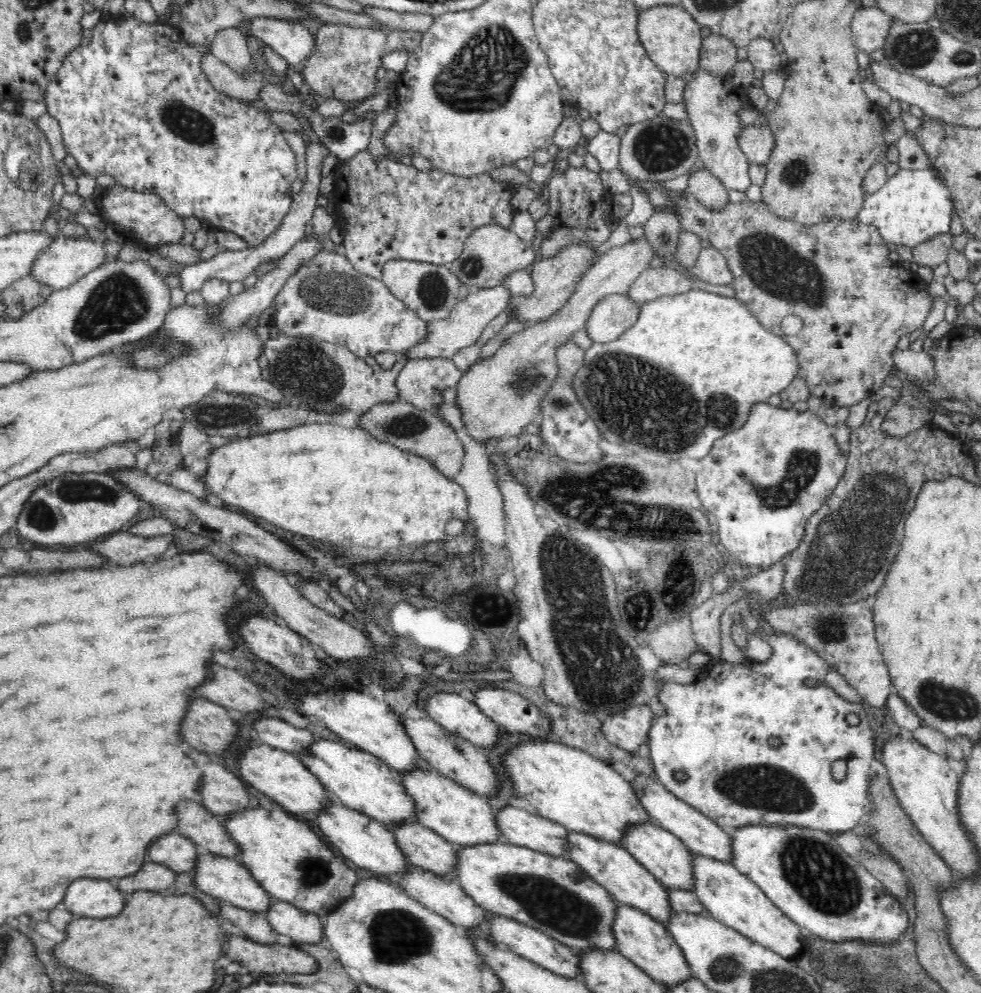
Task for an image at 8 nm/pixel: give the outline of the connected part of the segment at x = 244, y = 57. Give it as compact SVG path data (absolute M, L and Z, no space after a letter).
M236 27L218 30L211 43L212 54L238 75L245 75L251 58L242 32Z

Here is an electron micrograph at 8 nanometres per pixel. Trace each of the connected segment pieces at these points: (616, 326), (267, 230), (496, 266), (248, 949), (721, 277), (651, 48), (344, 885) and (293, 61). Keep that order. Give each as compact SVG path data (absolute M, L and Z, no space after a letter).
M608 295L596 301L584 324L592 342L614 341L634 324L638 306L627 295Z
M124 18L124 20L99 20L92 30L92 42L88 46L79 46L70 56L63 61L63 66L56 72L56 76L46 88L46 104L50 116L56 118L62 130L62 139L66 152L72 154L85 174L95 177L98 174L108 174L127 188L137 189L138 192L154 193L156 197L164 200L165 205L183 218L196 216L203 226L215 230L236 233L241 236L248 245L258 246L264 244L270 234L278 230L282 220L292 206L293 197L289 197L292 184L297 180L296 157L294 157L293 145L284 138L282 132L260 108L254 108L241 99L228 97L225 93L214 89L205 74L205 68L200 65L200 54L204 54L208 48L192 46L186 42L181 31L171 25L170 28L162 26L166 32L160 36L160 22L148 24L137 18Z
M484 225L474 229L462 252L448 265L450 271L469 288L492 288L502 285L504 278L516 270L527 270L534 263L534 250L517 234L500 225Z
M240 932L230 936L230 944L224 952L232 962L238 962L251 974L312 974L318 970L318 961L296 946L289 947L276 942L260 944L244 937Z
M714 246L700 250L692 271L700 280L714 286L716 284L731 284L733 280L727 260Z
M681 5L668 7L656 6L638 14L638 24L635 25L640 47L646 50L649 59L668 76L682 77L688 72L694 72L700 66L703 38L700 35L700 26L694 22L690 13Z
M260 806L254 811L232 814L223 824L240 845L238 859L274 901L284 901L323 916L348 900L361 879L300 820L292 818L292 814L286 814L282 808L269 810Z
M254 17L251 34L295 68L312 54L312 24L286 21L286 19Z

